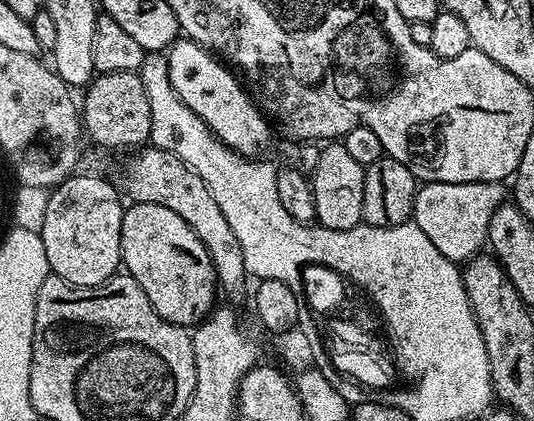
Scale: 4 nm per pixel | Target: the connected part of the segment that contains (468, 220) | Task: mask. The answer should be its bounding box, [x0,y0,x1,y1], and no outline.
[411,182,507,266]

